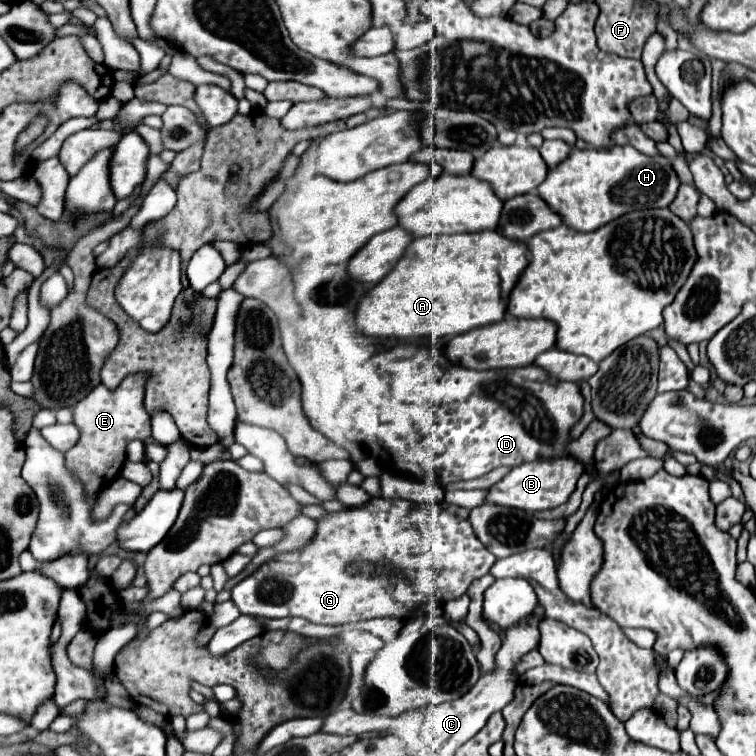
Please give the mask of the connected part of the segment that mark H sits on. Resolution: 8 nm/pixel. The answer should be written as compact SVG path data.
M624 144L606 150L574 150L564 162L548 172L544 184L538 186L538 192L562 214L566 226L580 232L592 232L632 210L668 208L676 198L678 186L680 178L666 156L646 156L634 146Z

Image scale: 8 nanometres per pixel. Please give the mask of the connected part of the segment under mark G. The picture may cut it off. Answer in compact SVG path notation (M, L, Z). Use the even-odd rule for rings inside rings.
M376 497L364 506L326 514L326 518L318 522L318 534L306 548L276 556L272 562L258 568L232 590L232 600L242 614L258 618L300 616L314 624L346 624L370 618L412 618L412 612L416 612L428 598L436 602L458 598L468 590L472 580L488 574L496 558L478 542L468 520L440 510L438 504L440 502L416 504L408 500ZM358 560L376 562L386 570L380 570L370 578L346 574L344 566Z

